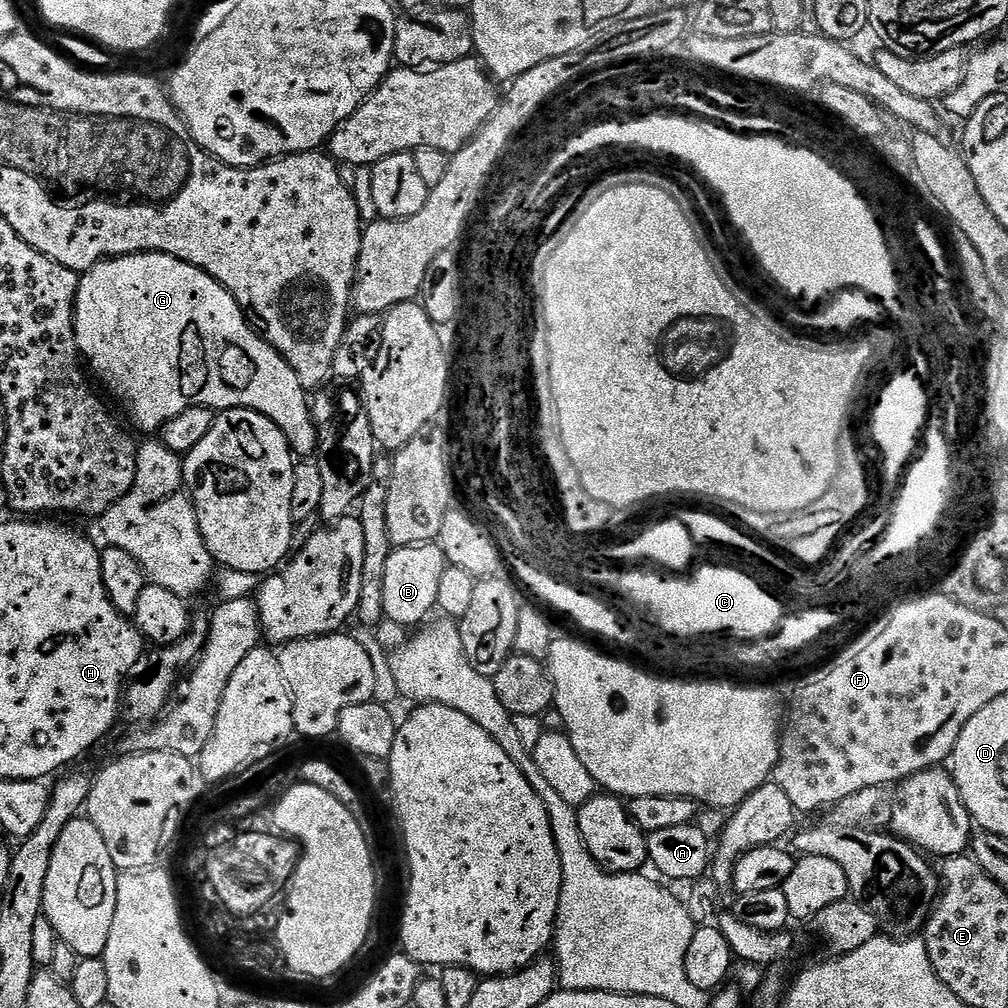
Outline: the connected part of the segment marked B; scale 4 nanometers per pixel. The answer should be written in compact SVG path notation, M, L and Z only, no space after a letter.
M439 543L415 544L405 548L393 547L390 558L386 562L385 617L403 626L423 625L436 608L438 586L442 583L445 567L444 552Z

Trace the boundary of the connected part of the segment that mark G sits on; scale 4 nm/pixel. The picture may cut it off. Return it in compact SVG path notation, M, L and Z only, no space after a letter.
M136 252L132 256L113 256L111 260L100 261L90 271L81 275L74 309L74 327L76 347L81 357L86 361L87 367L89 369L92 367L100 375L101 382L124 403L124 408L132 415L133 422L142 431L148 432L144 434L159 433L165 422L172 418L178 418L178 414L182 414L182 410L194 406L213 410L249 408L270 418L270 422L274 422L274 426L278 426L278 430L282 430L282 434L286 434L288 444L297 457L311 457L308 455L315 450L318 425L312 418L309 393L302 386L302 382L298 382L298 374L294 374L290 362L286 362L286 358L282 358L282 354L278 354L278 350L274 350L274 346L270 346L270 342L266 342L264 337L252 327L243 308L240 307L240 303L232 297L232 294L227 292L213 276L194 267L193 264L187 264L173 256L167 256L164 252Z

